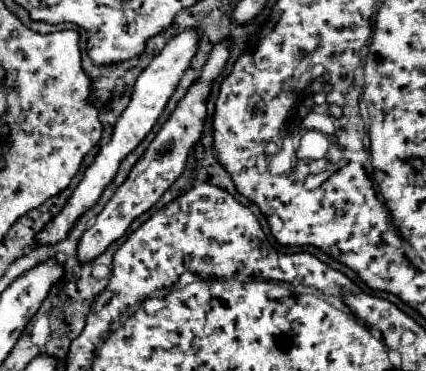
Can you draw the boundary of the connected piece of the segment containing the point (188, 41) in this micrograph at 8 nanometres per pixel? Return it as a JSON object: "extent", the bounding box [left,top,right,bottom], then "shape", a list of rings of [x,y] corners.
{"extent":[36,27,200,245],"shape":[[[190,27],[190,29],[182,31],[182,33],[178,33],[172,41],[166,43],[166,47],[140,73],[140,77],[136,79],[134,91],[132,91],[130,105],[126,107],[126,111],[120,115],[118,123],[114,125],[114,133],[112,133],[110,143],[104,145],[104,147],[100,147],[100,153],[96,155],[96,161],[86,169],[86,175],[80,181],[80,185],[76,187],[76,193],[72,193],[72,197],[68,199],[68,205],[36,235],[36,241],[38,243],[50,243],[52,245],[52,243],[62,241],[68,235],[68,229],[72,229],[72,225],[76,223],[76,217],[80,217],[80,213],[84,213],[86,209],[90,209],[100,199],[104,187],[116,175],[116,169],[118,169],[120,161],[132,149],[136,149],[136,145],[150,133],[150,129],[154,127],[154,123],[162,115],[162,111],[164,111],[168,99],[172,97],[172,93],[174,93],[180,77],[190,67],[190,61],[192,61],[192,57],[198,51],[198,41],[200,41],[200,29],[196,29],[196,27]]]}

